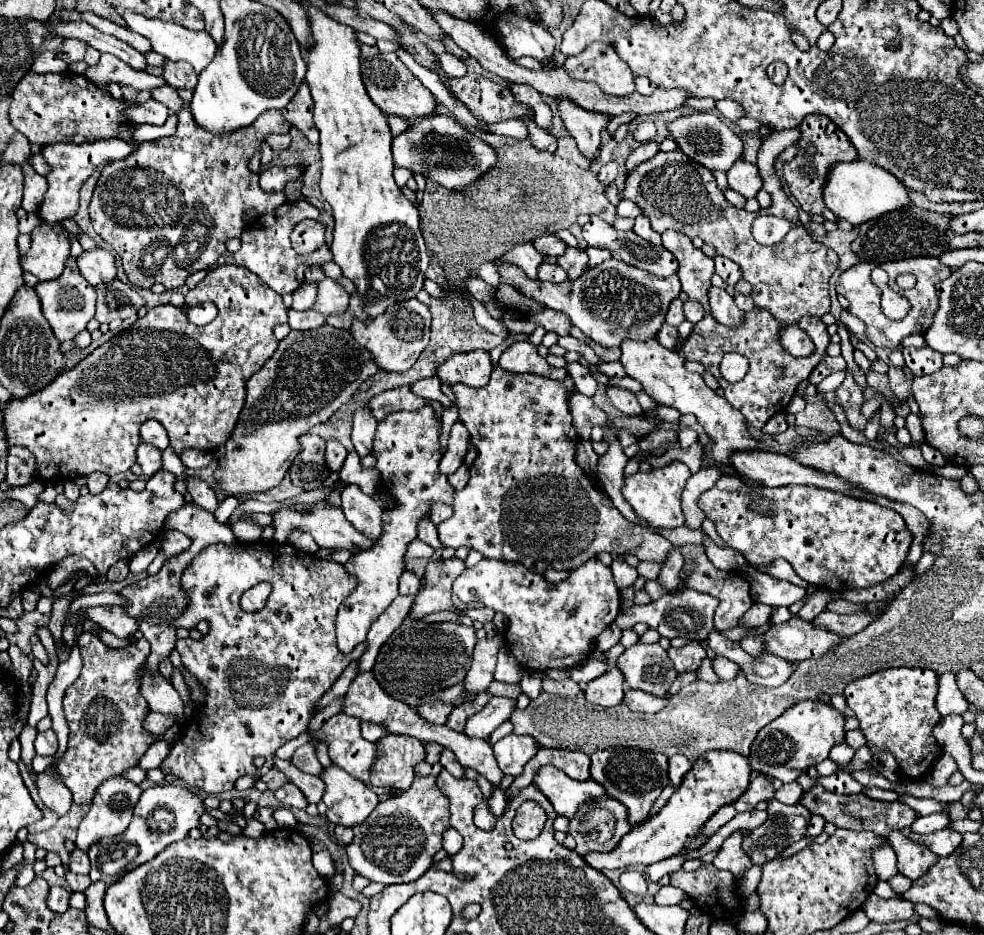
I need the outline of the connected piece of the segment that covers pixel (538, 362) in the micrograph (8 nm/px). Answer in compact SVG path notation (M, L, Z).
M527 341L513 343L509 349L505 349L499 359L499 367L507 373L533 373L533 375L541 375L541 377L549 377L549 379L559 379L559 381L565 379L565 375L567 375L565 369L551 367L537 353L537 349Z

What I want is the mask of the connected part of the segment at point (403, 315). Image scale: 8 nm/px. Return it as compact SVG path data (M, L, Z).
M409 299L405 303L397 303L389 307L383 315L377 319L371 319L371 323L353 323L351 331L355 339L371 351L375 363L385 371L407 371L421 351L429 343L429 327L431 327L431 313L429 307L419 303L417 299Z

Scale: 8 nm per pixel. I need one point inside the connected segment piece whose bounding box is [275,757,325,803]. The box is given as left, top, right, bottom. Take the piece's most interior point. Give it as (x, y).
(310, 786)

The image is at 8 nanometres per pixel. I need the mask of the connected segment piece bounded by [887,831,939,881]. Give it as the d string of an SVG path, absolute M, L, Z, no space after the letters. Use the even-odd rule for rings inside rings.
M891 831L891 835L887 835L887 841L897 855L899 873L909 877L911 881L925 875L929 871L929 867L933 867L939 859L939 857L931 855L931 851L927 851L925 845L919 845L919 843L903 837L901 831Z

